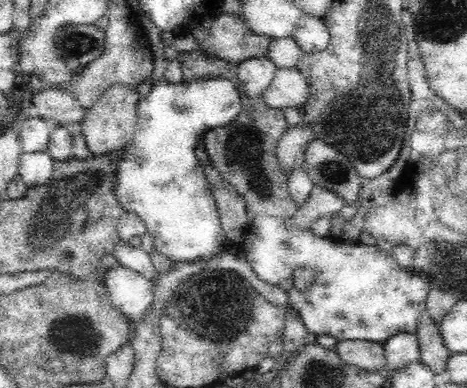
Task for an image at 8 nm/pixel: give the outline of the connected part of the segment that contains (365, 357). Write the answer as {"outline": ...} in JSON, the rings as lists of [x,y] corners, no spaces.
{"outline":[[[342,340],[337,342],[336,351],[345,362],[345,366],[354,365],[368,371],[388,371],[383,343],[369,340]]]}

